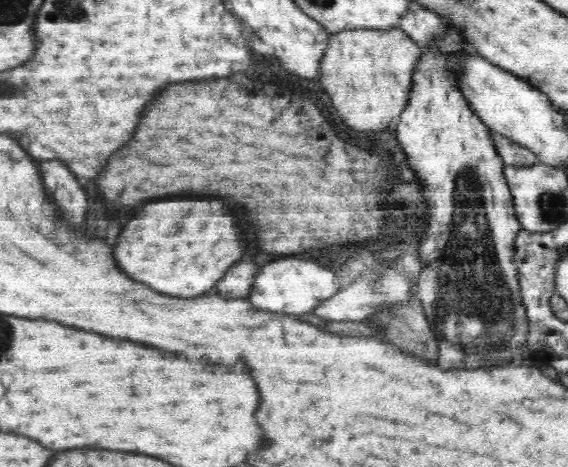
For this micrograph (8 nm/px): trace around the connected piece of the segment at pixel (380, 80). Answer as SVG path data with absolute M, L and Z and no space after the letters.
M400 26L390 30L374 30L373 28L356 28L342 30L331 35L326 52L320 62L319 81L330 96L334 110L346 122L348 128L358 132L384 132L390 124L396 124L410 96L411 75L423 51Z

